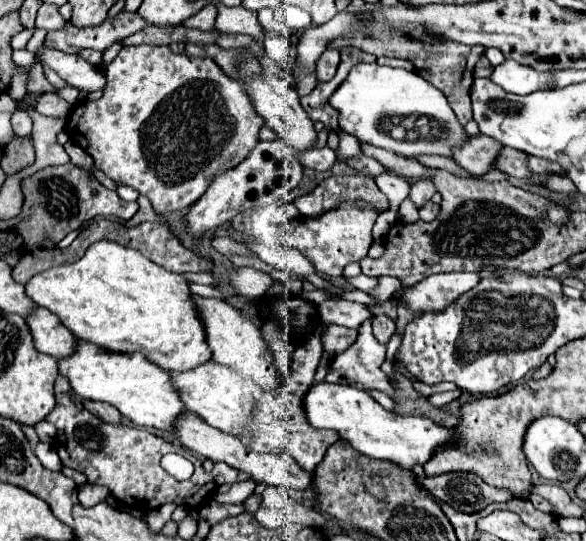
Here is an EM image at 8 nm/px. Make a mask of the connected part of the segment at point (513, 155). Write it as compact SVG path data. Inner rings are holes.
M505 148L505 150L501 150L501 154L499 154L497 162L495 162L495 168L503 170L503 172L509 174L511 178L519 178L519 180L531 178L529 154L523 154L521 150L515 150L515 148Z

